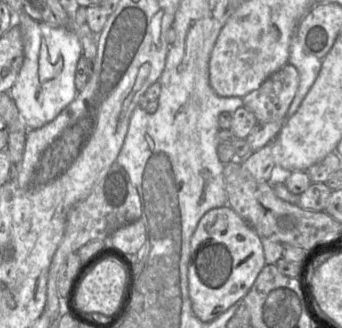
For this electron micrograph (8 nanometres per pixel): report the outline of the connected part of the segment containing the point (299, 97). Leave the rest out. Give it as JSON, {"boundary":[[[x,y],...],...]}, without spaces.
{"boundary":[[[294,34],[291,39],[288,63],[293,65],[299,73],[299,86],[287,111],[285,121],[296,113],[303,99],[311,89],[321,70],[322,60],[307,54],[303,50],[297,35]]]}

